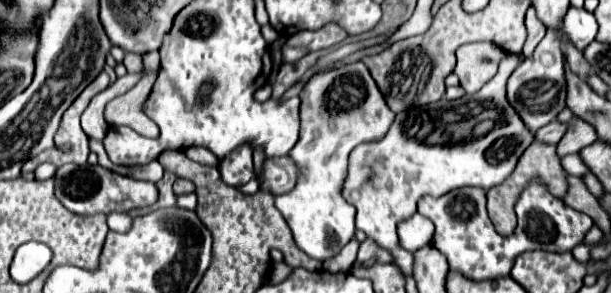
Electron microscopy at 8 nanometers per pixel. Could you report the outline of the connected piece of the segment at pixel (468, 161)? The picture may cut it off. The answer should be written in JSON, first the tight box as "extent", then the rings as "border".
{"extent":[342,53,534,275],"border":[[[506,53],[496,77],[472,95],[472,99],[480,103],[492,101],[504,115],[504,121],[496,123],[484,137],[472,137],[470,129],[462,129],[460,123],[464,119],[462,113],[460,119],[456,119],[456,101],[440,99],[418,109],[408,109],[406,113],[398,113],[382,139],[362,143],[350,153],[342,195],[356,207],[356,229],[364,231],[382,249],[388,249],[404,275],[412,275],[412,253],[398,245],[396,227],[400,221],[416,213],[418,199],[424,195],[438,197],[468,185],[492,189],[512,173],[520,155],[534,141],[534,135],[506,101],[506,81],[518,63],[518,55]]]}

